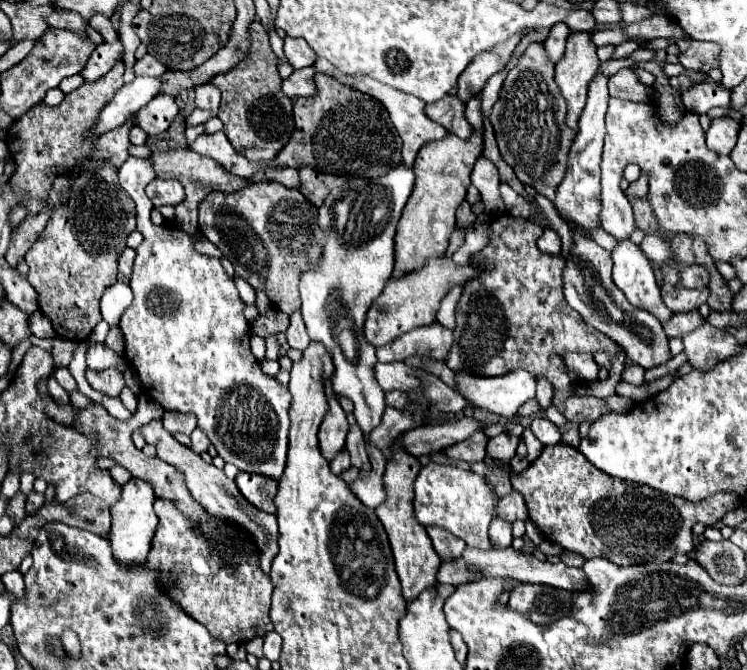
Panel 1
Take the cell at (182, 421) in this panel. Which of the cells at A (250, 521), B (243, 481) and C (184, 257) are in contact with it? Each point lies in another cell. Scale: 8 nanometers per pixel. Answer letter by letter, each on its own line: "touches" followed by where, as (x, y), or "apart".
A: touches (165, 427)
B: apart
C: touches (184, 412)

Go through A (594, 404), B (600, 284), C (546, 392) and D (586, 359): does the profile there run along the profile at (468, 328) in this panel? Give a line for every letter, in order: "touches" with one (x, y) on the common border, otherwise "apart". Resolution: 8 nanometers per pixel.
A: touches (563, 402)
B: touches (581, 314)
C: touches (550, 385)
D: touches (564, 364)

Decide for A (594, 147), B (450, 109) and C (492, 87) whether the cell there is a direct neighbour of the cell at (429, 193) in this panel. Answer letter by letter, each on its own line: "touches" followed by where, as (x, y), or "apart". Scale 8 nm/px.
A: apart
B: touches (467, 122)
C: touches (480, 106)

